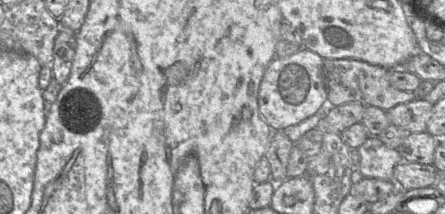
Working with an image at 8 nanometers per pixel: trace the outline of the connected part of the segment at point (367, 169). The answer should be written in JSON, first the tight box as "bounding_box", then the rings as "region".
{"bounding_box":[357,136,403,181],"region":[[[369,136],[357,150],[363,178],[393,181],[394,168],[403,161],[397,149],[387,147],[377,136]]]}

